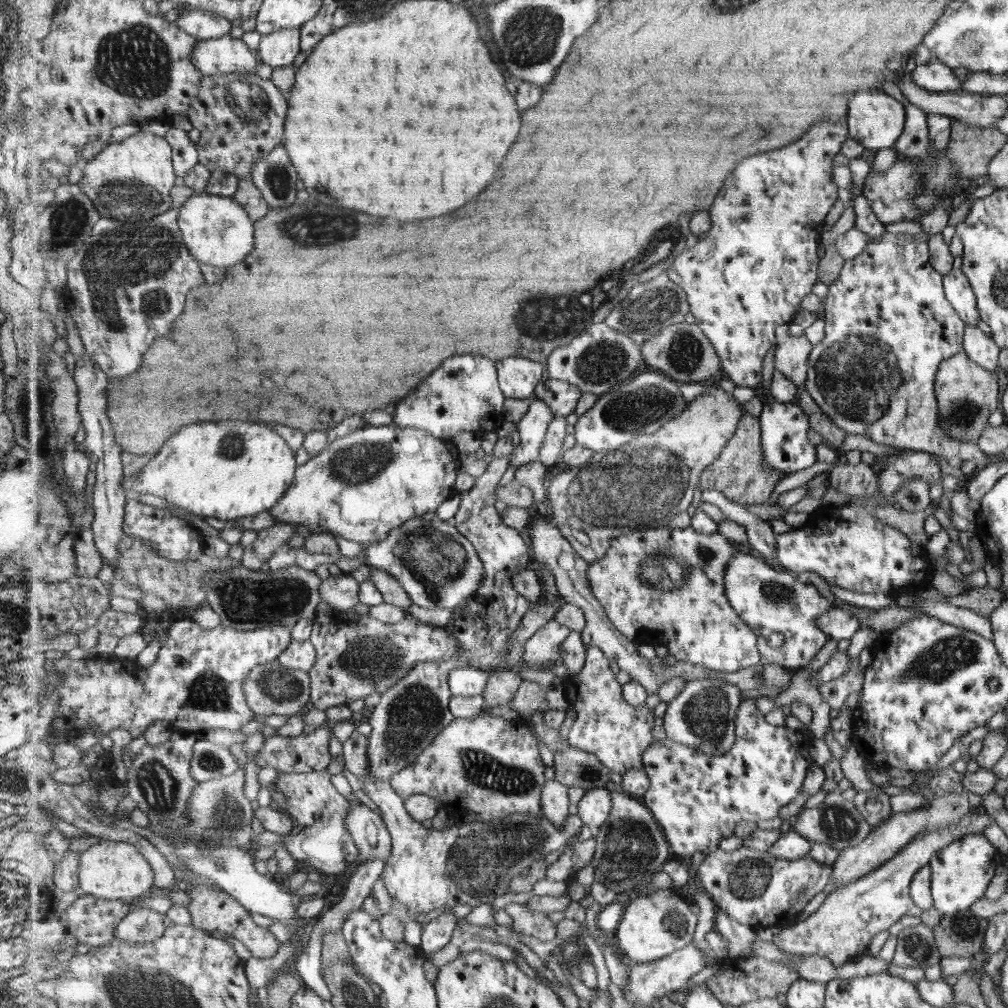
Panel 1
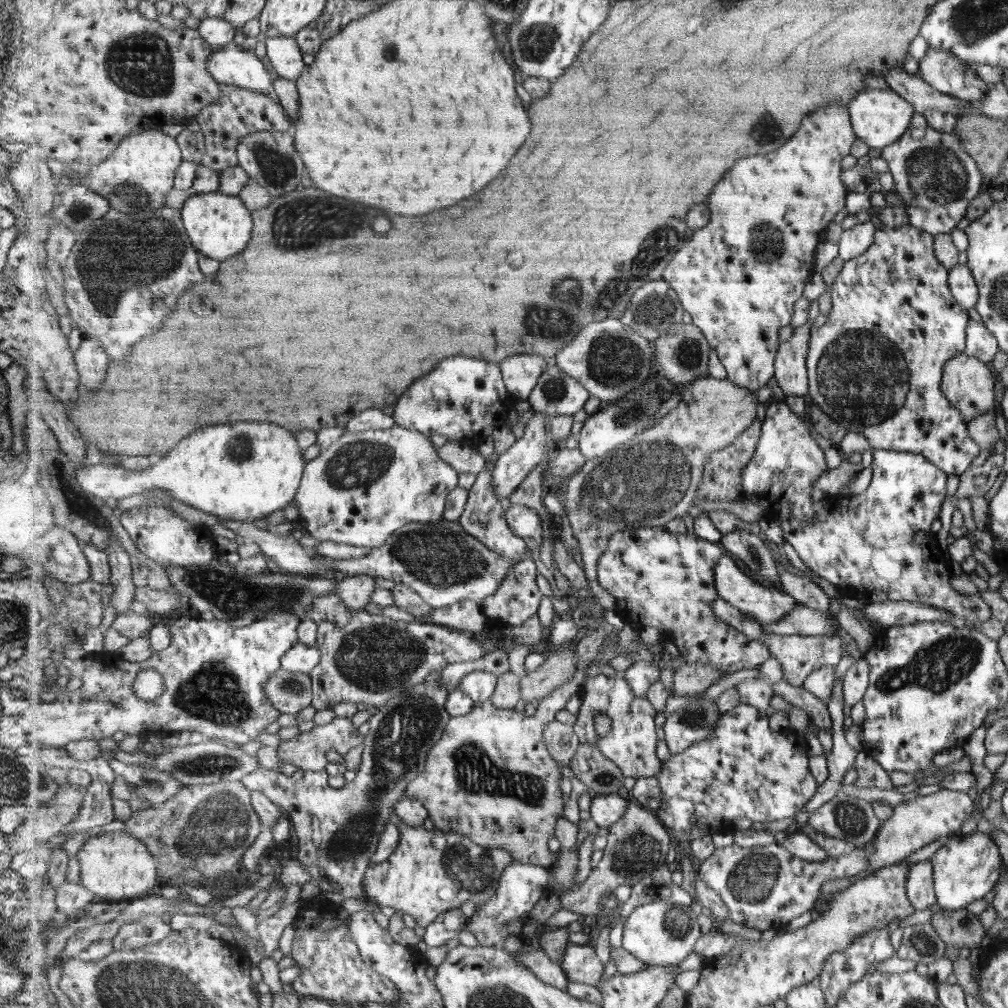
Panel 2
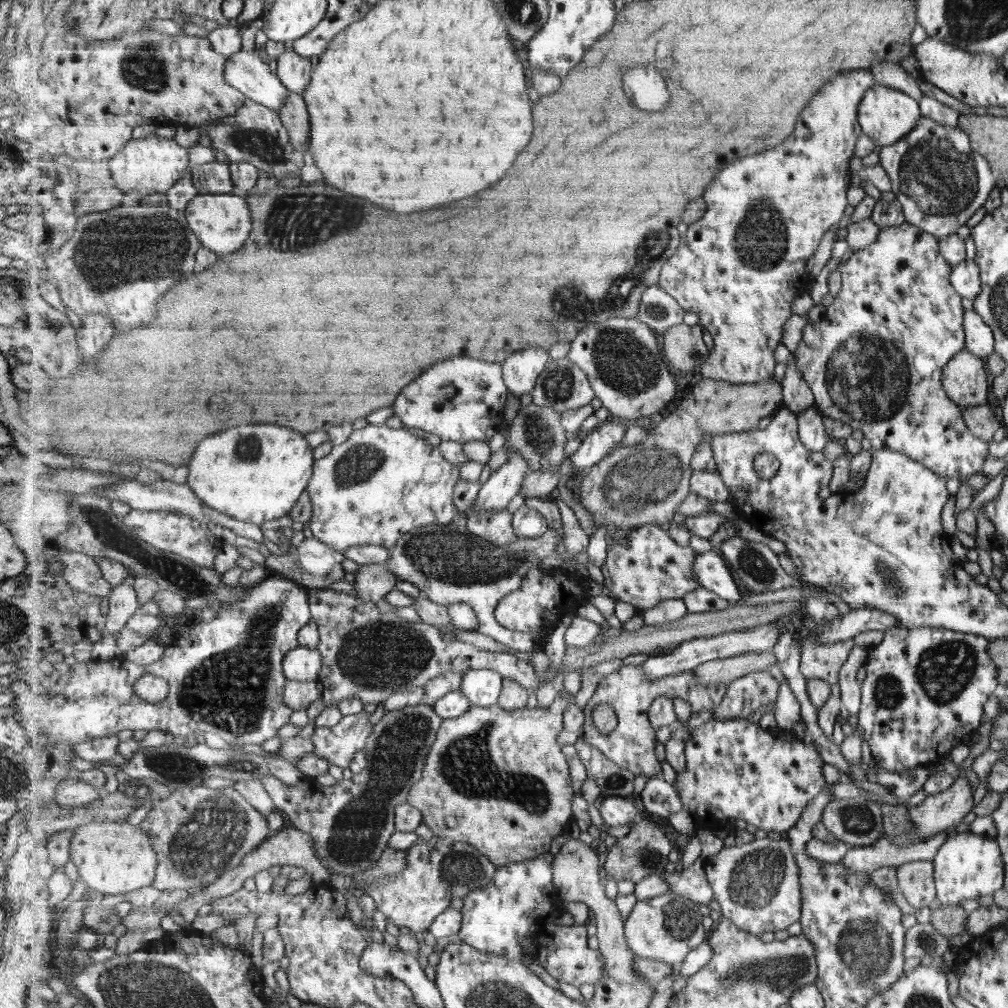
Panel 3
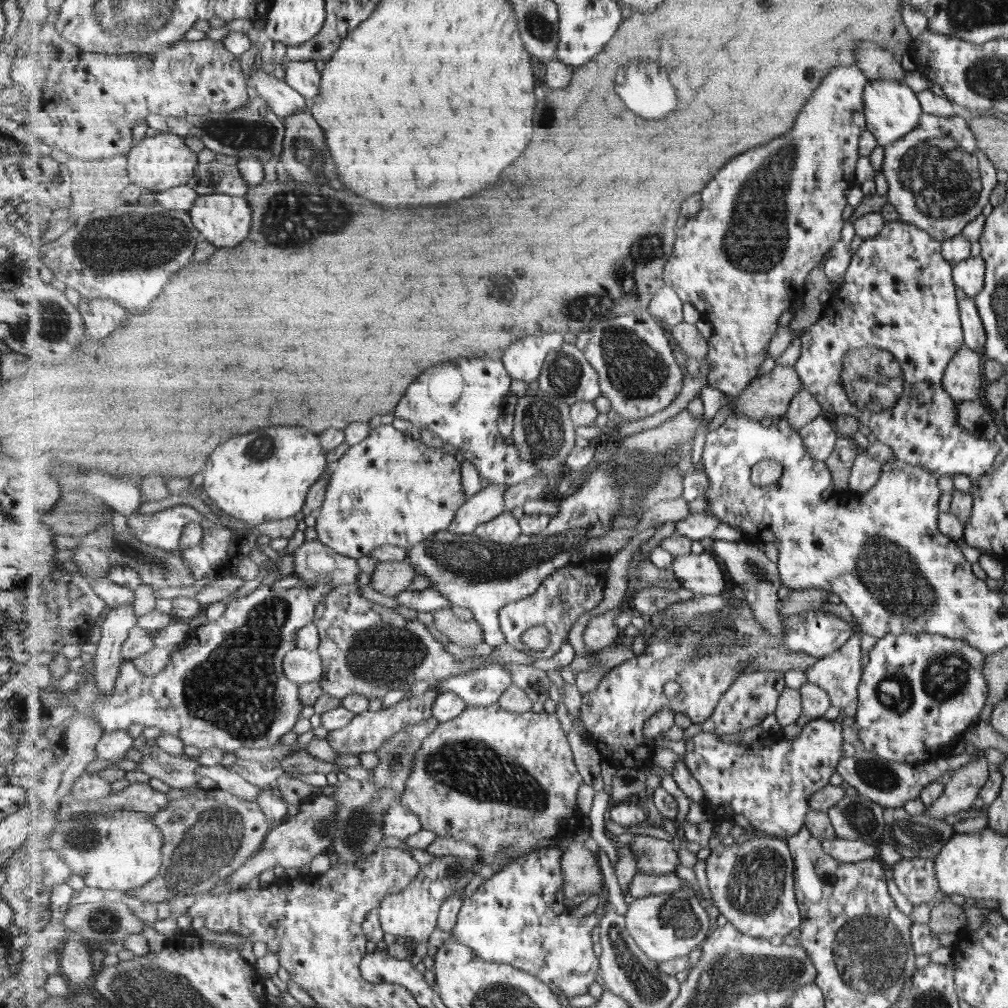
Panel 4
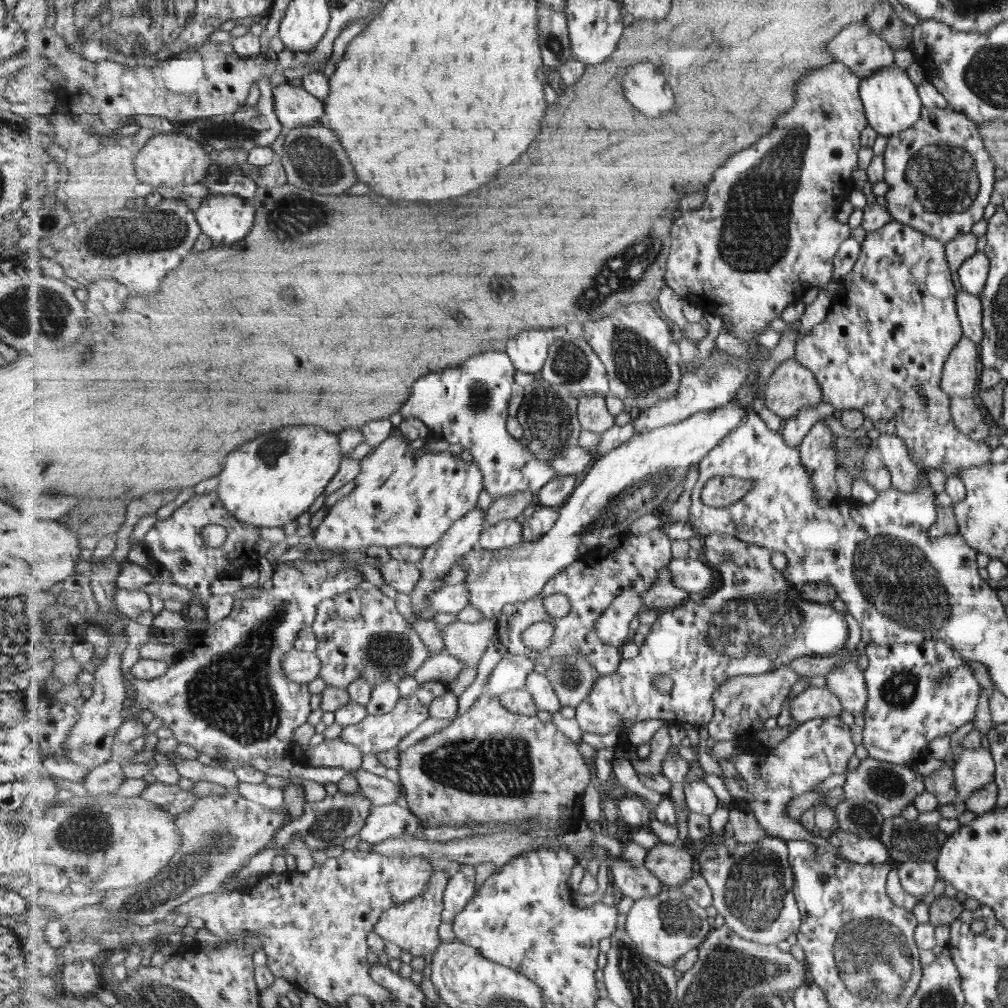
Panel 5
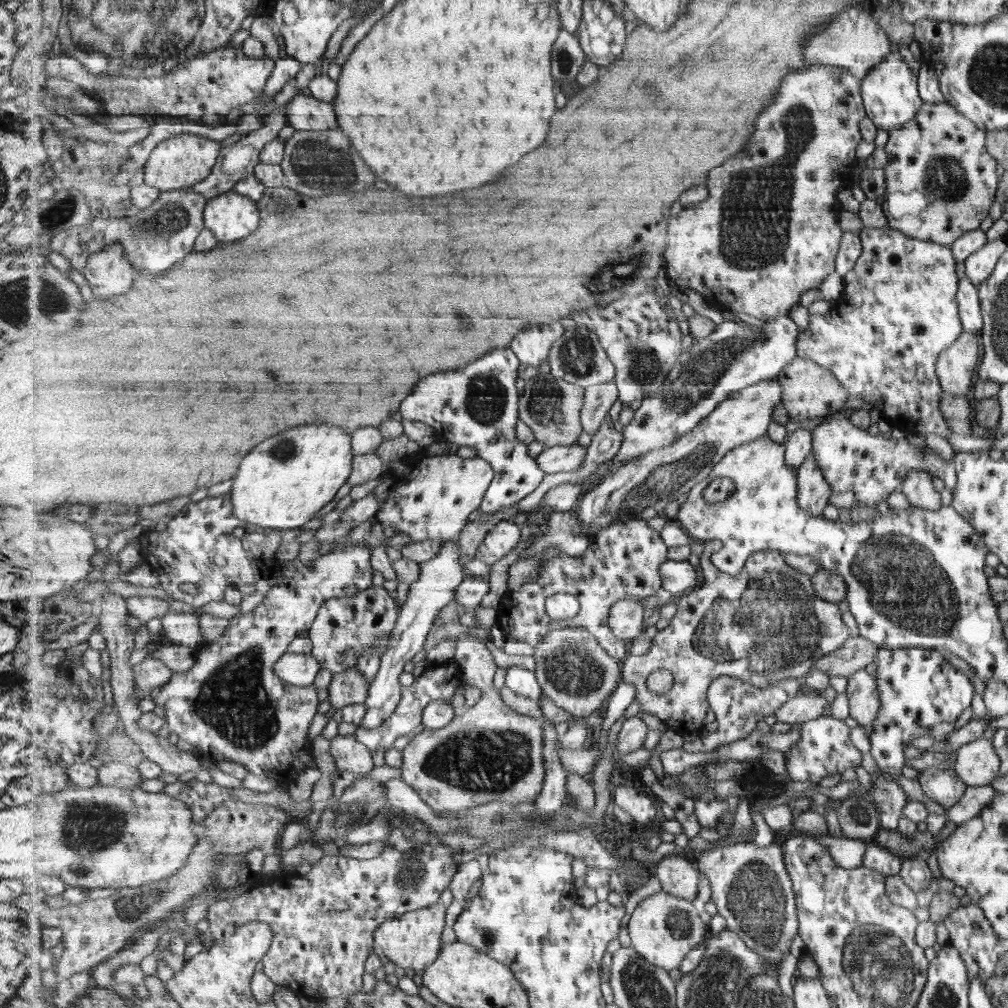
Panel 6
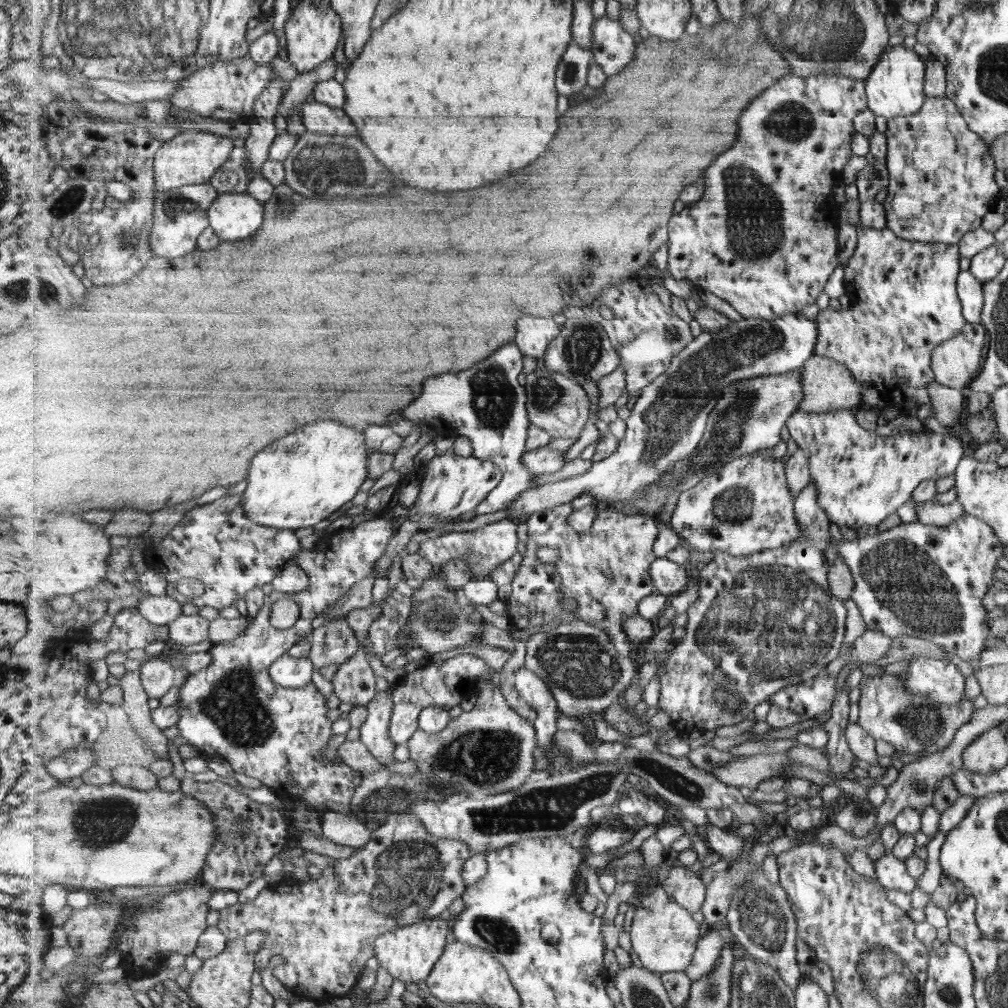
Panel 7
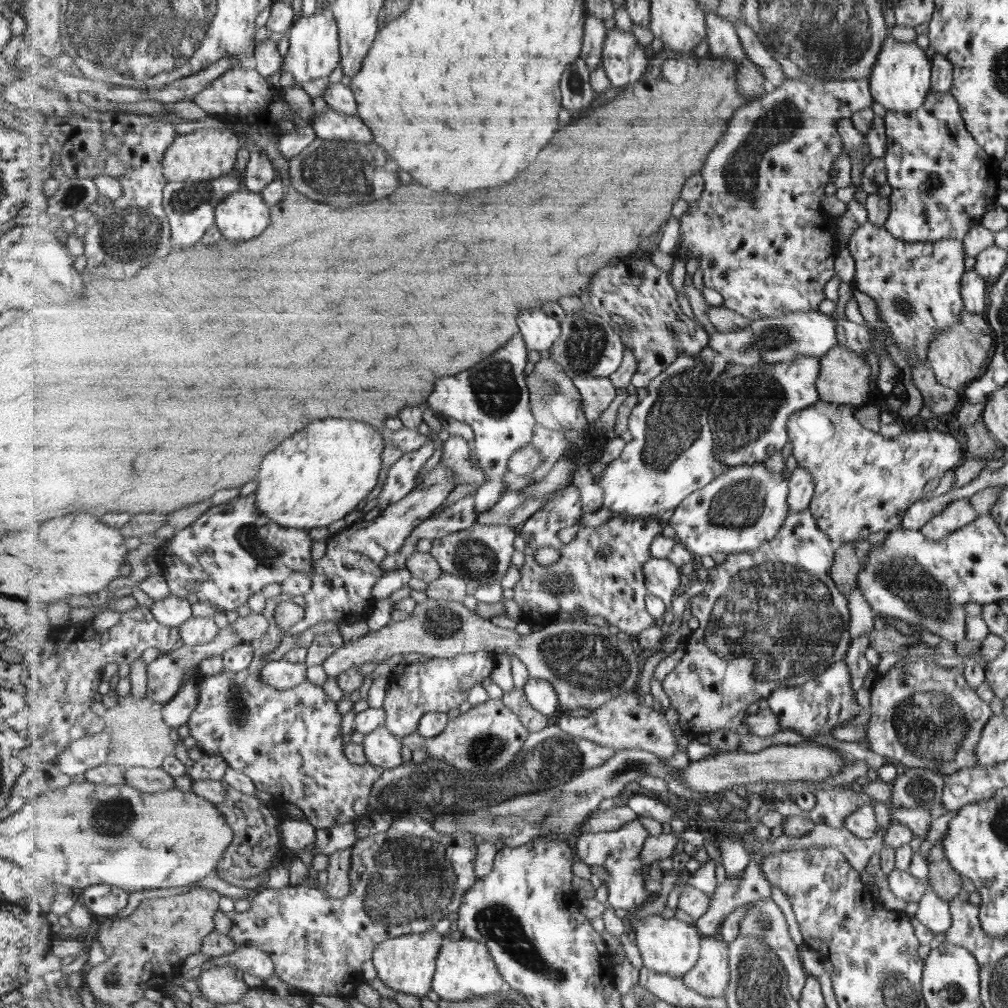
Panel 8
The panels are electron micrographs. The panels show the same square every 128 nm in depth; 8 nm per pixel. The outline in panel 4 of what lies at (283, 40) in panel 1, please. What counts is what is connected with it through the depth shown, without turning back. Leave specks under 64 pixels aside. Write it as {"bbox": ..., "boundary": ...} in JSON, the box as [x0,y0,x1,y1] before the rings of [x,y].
{"bbox":[284,61,321,102],"boundary":[[[314,61],[309,62],[285,62],[284,80],[303,93],[309,102],[321,94],[321,73],[317,70]]]}

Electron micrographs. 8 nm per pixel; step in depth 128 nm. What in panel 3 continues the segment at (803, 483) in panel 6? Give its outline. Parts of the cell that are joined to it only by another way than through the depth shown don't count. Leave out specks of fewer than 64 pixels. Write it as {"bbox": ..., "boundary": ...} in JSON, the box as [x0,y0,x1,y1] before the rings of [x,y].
{"bbox":[796,407,834,452],"boundary":[[[816,407],[803,410],[796,418],[797,426],[799,426],[799,438],[804,441],[805,446],[811,452],[825,450],[827,444],[834,440],[827,431],[824,415]]]}

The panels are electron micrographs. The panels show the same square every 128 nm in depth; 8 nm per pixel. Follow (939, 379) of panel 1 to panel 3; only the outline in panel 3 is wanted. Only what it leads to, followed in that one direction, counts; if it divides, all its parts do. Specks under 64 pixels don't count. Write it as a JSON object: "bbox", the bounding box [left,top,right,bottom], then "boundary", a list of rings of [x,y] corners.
{"bbox":[940,351,987,409],"boundary":[[[961,351],[949,360],[940,375],[940,382],[949,400],[961,409],[985,405],[987,378],[983,370],[983,359],[967,351]]]}

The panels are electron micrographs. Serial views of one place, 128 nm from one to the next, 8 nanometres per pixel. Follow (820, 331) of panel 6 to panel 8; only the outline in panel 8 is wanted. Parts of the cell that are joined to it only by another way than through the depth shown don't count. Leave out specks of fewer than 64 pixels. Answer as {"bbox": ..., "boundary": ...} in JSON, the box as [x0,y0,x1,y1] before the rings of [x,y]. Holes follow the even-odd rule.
{"bbox":[836,221,964,370],"boundary":[[[869,221],[854,232],[848,244],[850,254],[855,262],[855,277],[851,284],[853,290],[863,290],[875,300],[875,305],[877,305],[877,324],[873,326],[873,324],[869,324],[866,321],[863,324],[856,324],[847,320],[847,318],[836,317],[839,345],[845,345],[848,349],[863,355],[865,358],[866,352],[871,351],[875,353],[877,360],[879,360],[877,352],[873,350],[873,337],[881,341],[883,351],[889,354],[885,350],[883,343],[885,338],[883,335],[885,334],[893,339],[903,355],[906,365],[908,364],[909,369],[913,370],[911,363],[917,363],[917,361],[926,363],[929,343],[933,342],[937,334],[941,334],[941,329],[951,327],[953,324],[960,322],[961,306],[964,304],[961,304],[961,298],[959,298],[959,280],[962,280],[961,274],[963,274],[964,244],[959,239],[914,243],[897,240],[882,226],[877,226]],[[899,300],[905,301],[905,306],[901,306]]]}

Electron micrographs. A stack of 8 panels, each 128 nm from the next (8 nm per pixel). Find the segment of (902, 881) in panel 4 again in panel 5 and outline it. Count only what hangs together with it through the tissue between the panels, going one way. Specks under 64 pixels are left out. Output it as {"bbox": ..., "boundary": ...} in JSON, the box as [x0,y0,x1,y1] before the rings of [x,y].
{"bbox":[895,860,936,898],"boundary":[[[911,860],[903,861],[895,865],[901,889],[907,894],[921,898],[931,888],[935,882],[936,870],[933,862],[916,863]]]}

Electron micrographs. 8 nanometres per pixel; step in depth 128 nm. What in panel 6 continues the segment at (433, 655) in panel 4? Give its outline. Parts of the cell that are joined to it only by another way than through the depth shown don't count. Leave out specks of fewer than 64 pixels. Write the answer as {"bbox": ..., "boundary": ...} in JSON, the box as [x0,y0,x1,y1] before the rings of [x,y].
{"bbox":[309,585,400,676],"boundary":[[[373,585],[352,597],[328,600],[320,607],[309,636],[313,644],[311,654],[322,669],[329,671],[333,676],[347,672],[358,667],[365,652],[374,652],[372,648],[378,648],[384,657],[400,615],[400,608],[395,605],[392,595],[393,593],[382,585]]]}

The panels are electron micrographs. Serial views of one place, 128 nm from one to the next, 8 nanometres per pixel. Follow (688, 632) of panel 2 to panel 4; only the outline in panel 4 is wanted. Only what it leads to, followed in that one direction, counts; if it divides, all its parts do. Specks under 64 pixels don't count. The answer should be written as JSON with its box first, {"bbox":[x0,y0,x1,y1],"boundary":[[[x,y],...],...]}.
{"bbox":[626,546,681,597],"boundary":[[[640,546],[635,550],[633,558],[627,568],[627,580],[629,580],[626,589],[627,595],[634,597],[641,589],[651,585],[657,587],[669,587],[669,590],[681,588],[681,580],[677,578],[673,566],[669,568],[657,568],[653,562],[647,558],[640,557]]]}

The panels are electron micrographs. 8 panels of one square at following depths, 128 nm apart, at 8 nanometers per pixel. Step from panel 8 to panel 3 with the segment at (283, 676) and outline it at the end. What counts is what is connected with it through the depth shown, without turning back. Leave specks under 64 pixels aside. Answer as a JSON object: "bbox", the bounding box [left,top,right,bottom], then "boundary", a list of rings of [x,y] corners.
{"bbox":[284,647,322,681],"boundary":[[[298,647],[284,659],[284,674],[288,681],[316,681],[322,672],[322,655],[318,649]]]}

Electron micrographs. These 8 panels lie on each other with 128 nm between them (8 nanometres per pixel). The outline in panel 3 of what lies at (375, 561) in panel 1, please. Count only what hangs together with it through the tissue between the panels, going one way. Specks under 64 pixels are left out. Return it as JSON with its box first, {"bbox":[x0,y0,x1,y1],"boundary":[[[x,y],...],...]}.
{"bbox":[387,520,565,653],"boundary":[[[453,520],[451,524],[436,523],[433,525],[413,528],[412,532],[405,532],[396,546],[389,549],[391,556],[387,560],[387,567],[397,574],[399,581],[410,582],[419,588],[421,594],[427,596],[433,602],[440,605],[459,604],[459,602],[467,603],[473,606],[477,612],[479,627],[478,631],[482,635],[491,637],[497,643],[503,646],[520,651],[521,653],[534,652],[534,636],[532,632],[517,632],[505,629],[495,616],[497,604],[501,602],[508,594],[521,590],[523,588],[523,580],[527,578],[529,570],[535,567],[546,568],[550,559],[555,558],[555,550],[557,544],[565,540],[565,526],[560,530],[549,529],[543,536],[526,539],[518,538],[516,543],[511,545],[497,545],[486,541],[483,537],[474,535],[464,522]]]}

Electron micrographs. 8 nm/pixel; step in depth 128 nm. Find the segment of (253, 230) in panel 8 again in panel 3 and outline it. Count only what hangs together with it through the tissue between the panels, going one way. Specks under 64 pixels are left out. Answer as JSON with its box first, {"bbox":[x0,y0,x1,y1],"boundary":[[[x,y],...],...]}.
{"bbox":[186,194,252,256],"boundary":[[[199,194],[188,205],[186,218],[201,244],[217,256],[239,250],[252,234],[252,210],[243,194]]]}

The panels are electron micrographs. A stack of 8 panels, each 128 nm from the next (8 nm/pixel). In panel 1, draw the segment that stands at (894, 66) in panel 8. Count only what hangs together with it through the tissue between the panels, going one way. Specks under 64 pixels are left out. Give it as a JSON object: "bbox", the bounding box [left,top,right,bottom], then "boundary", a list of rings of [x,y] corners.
{"bbox":[847,89,907,152],"boundary":[[[863,89],[857,91],[850,100],[847,118],[849,134],[851,138],[865,145],[866,149],[872,149],[874,152],[885,150],[899,139],[906,118],[907,113],[901,101],[893,99],[881,90]]]}

